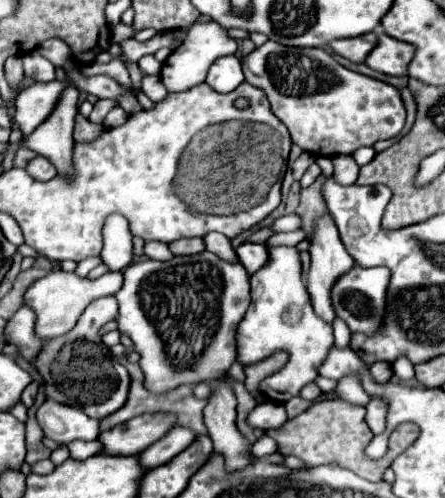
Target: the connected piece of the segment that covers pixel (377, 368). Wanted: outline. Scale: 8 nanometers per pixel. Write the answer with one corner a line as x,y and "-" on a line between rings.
381,361
381,362
376,362
376,363
373,364
369,369
372,378
375,380
375,382
379,384
389,381
389,379
391,379
392,374
393,374
391,366
389,366
388,368
386,364
384,364
388,362

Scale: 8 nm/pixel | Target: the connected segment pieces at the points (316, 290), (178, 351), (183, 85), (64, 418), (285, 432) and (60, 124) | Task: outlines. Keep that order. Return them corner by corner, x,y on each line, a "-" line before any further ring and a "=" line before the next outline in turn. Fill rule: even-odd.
331,216
317,220
317,230
315,230
315,236
311,238
309,252
311,252
311,268
307,272
307,290
311,296
311,304
313,304
313,310
317,316
321,316
325,322
333,324
337,314
335,314
333,304
331,304
331,288
335,286
335,280
339,280
339,276
347,274
355,266
355,260
345,250
=
201,252
195,256
175,256
167,262
157,262
157,260
143,260
143,262
135,262
131,266
125,268
125,282
123,288
115,294
117,302
119,302
119,316
117,316
117,324
119,324
119,332
125,332
131,340
133,340
133,348
141,354
139,366
143,370
143,384
149,392
155,394
163,394
163,392
171,392
175,388
179,388
181,384
199,384
199,382
209,382
209,380
217,380
223,378
231,364
237,360
237,344
235,344
235,332
237,332
237,324
243,320
247,306
251,304
251,296
249,296
249,276
245,272
245,268
241,264
229,264
225,260
221,260
219,256
211,254
211,252
=
215,20
199,22
199,24
195,24
187,30
185,42
175,52
171,52
171,56
163,62
161,82
165,84
165,88
169,92
183,92
187,88
193,88
195,84
205,82
207,70
217,58
229,56
229,54
235,54
235,52
237,52
237,40
229,38
227,30
223,30
221,24
215,24
=
45,400
35,414
43,434
59,444
69,444
73,440
97,440
99,420
91,420
81,408
71,408
=
343,400
315,402
303,414
287,420
281,428
269,430
267,434
277,442
277,452
283,456
297,456
309,466
333,462
371,482
379,482
385,468
391,466
389,456
383,460
371,460
365,456
365,448
373,438
373,432
365,424
365,408
=
67,86
59,98
57,108
53,114
39,126
31,136
27,136
21,146
35,150
37,154
45,156
59,174
73,178
73,124
77,116
77,102
79,90
75,86

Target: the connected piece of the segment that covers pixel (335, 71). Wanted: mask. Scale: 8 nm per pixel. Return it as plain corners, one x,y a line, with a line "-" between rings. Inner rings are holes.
267,40
263,46
255,48
243,58
243,74
249,84
255,84
267,94
273,114
289,128
293,144
311,154
353,154
361,146
373,146
377,140
397,136
405,124
405,106
397,88
343,68
323,48
291,48

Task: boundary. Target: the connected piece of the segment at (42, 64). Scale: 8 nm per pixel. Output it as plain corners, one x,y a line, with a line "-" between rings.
35,50
23,56
23,68
25,68
27,76
31,76
39,82
55,80
55,66

